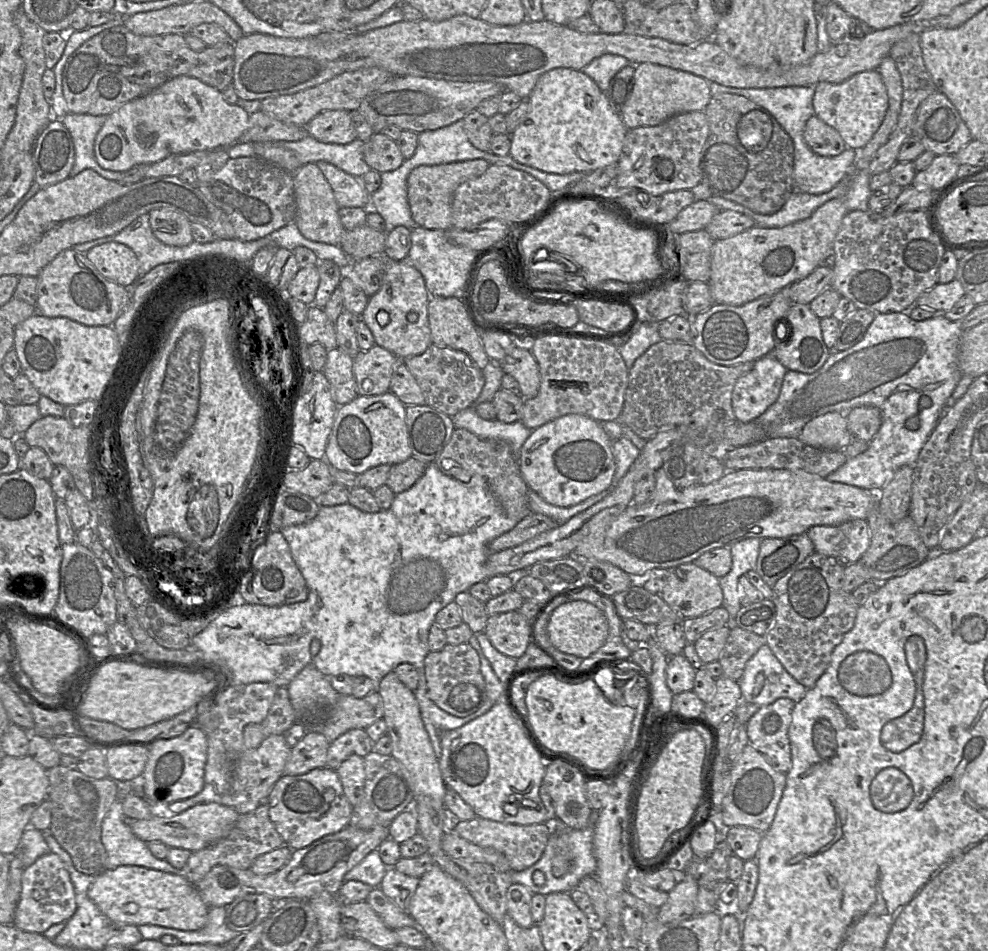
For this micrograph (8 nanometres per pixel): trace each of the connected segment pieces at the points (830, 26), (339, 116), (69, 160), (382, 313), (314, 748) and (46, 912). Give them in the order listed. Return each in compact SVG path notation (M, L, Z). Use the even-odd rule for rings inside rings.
M830 2L822 7L826 20L826 30L832 42L845 36L864 36L872 31L865 22L846 13L838 4Z
M326 110L305 126L308 134L323 143L348 144L357 139L356 131L346 110Z
M52 118L33 146L34 182L41 188L70 176L74 165L74 143L61 119Z
M384 253L384 278L381 288L369 298L368 304L361 315L375 339L375 344L404 360L423 354L430 345L431 333L428 321L428 292L422 274L407 261L395 261ZM416 312L418 320L409 322L407 314Z
M307 732L291 749L284 768L284 775L302 775L327 764L327 753L331 743L318 732Z
M55 853L39 857L25 868L21 878L21 894L13 925L23 931L43 934L49 927L67 922L76 911L76 896L69 872Z

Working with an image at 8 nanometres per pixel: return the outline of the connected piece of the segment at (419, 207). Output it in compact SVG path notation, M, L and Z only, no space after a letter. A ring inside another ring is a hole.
M473 159L414 168L407 178L407 200L414 222L426 229L449 230L452 227L451 205L456 188L463 182L482 175L489 165L483 159Z

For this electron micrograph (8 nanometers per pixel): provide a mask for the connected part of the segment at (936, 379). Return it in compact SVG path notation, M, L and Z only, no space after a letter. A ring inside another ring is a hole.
M903 312L876 313L864 337L849 349L831 352L816 372L806 374L787 370L777 400L756 421L762 426L766 438L798 438L803 427L813 418L828 412L839 412L845 417L855 407L874 406L882 415L881 426L863 453L848 458L826 479L868 491L880 492L893 474L904 465L914 466L919 453L946 410L947 400L963 377L958 364L958 352L963 330L958 323L944 315L915 321ZM917 416L920 426L916 430L906 427L906 421Z

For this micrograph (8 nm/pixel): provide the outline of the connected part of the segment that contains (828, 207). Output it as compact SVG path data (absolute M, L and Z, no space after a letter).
M842 196L825 202L810 217L793 224L781 228L755 225L732 237L715 240L707 282L715 304L740 306L806 278L832 254L834 239L847 212Z

